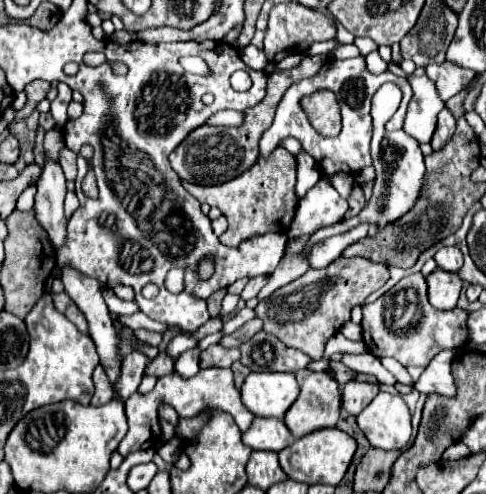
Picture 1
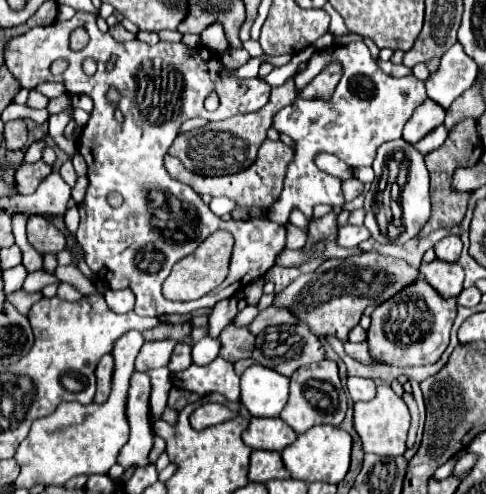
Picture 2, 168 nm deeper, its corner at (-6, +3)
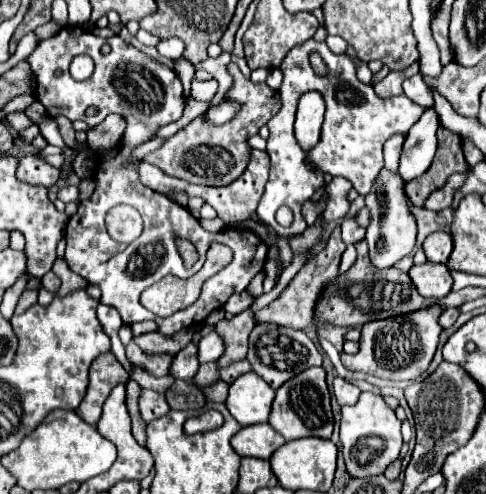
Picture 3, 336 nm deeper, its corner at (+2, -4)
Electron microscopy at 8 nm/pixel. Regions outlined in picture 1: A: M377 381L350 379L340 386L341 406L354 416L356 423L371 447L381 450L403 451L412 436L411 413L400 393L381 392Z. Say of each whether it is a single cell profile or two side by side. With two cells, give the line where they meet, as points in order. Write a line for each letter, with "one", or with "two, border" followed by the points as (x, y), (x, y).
A: two, border (380, 392), (368, 404), (356, 417)

